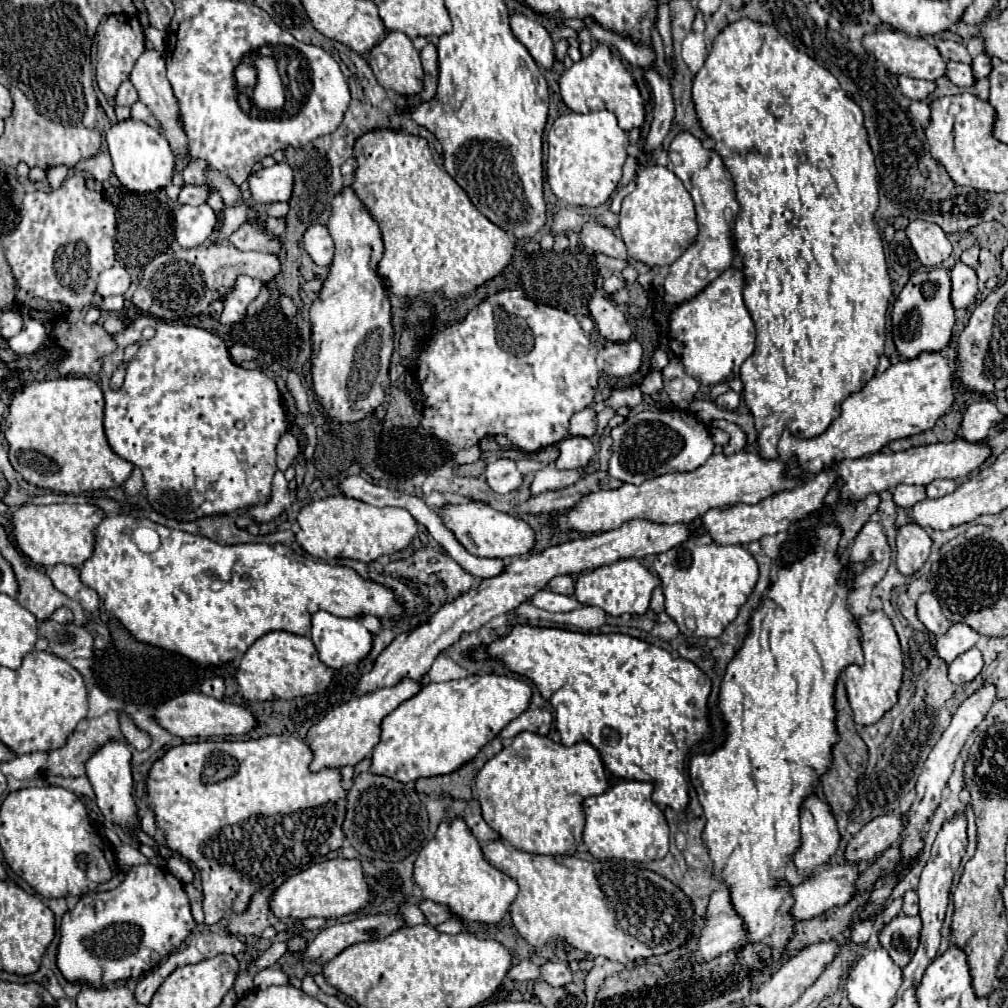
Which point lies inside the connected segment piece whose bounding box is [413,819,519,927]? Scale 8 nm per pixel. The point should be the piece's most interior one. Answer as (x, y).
(451, 870)

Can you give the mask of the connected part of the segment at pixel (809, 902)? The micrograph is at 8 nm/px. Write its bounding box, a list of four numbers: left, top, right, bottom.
[791,863,861,921]

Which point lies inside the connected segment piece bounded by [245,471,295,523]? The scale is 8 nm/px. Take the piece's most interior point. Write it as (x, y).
(281, 498)

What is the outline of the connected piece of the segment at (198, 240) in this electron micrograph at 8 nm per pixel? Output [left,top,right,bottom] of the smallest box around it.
[175,205,218,249]

